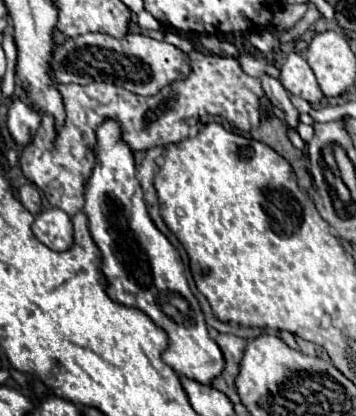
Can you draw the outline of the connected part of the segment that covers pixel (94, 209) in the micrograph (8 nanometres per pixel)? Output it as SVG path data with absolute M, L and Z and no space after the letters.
M105 121L97 129L97 167L93 169L91 179L85 187L85 215L89 217L89 231L95 241L95 245L101 251L103 257L103 275L109 285L109 295L117 303L137 307L145 315L151 317L155 325L167 331L169 335L169 347L163 353L163 361L175 369L177 375L183 375L187 379L193 379L203 385L211 385L215 377L221 375L225 367L223 353L219 345L211 339L205 317L201 313L199 301L191 293L187 279L183 275L183 263L177 253L177 249L169 243L169 239L149 221L149 213L145 209L145 201L141 197L141 185L135 177L135 161L131 149L121 141L121 129L117 129L115 121Z

